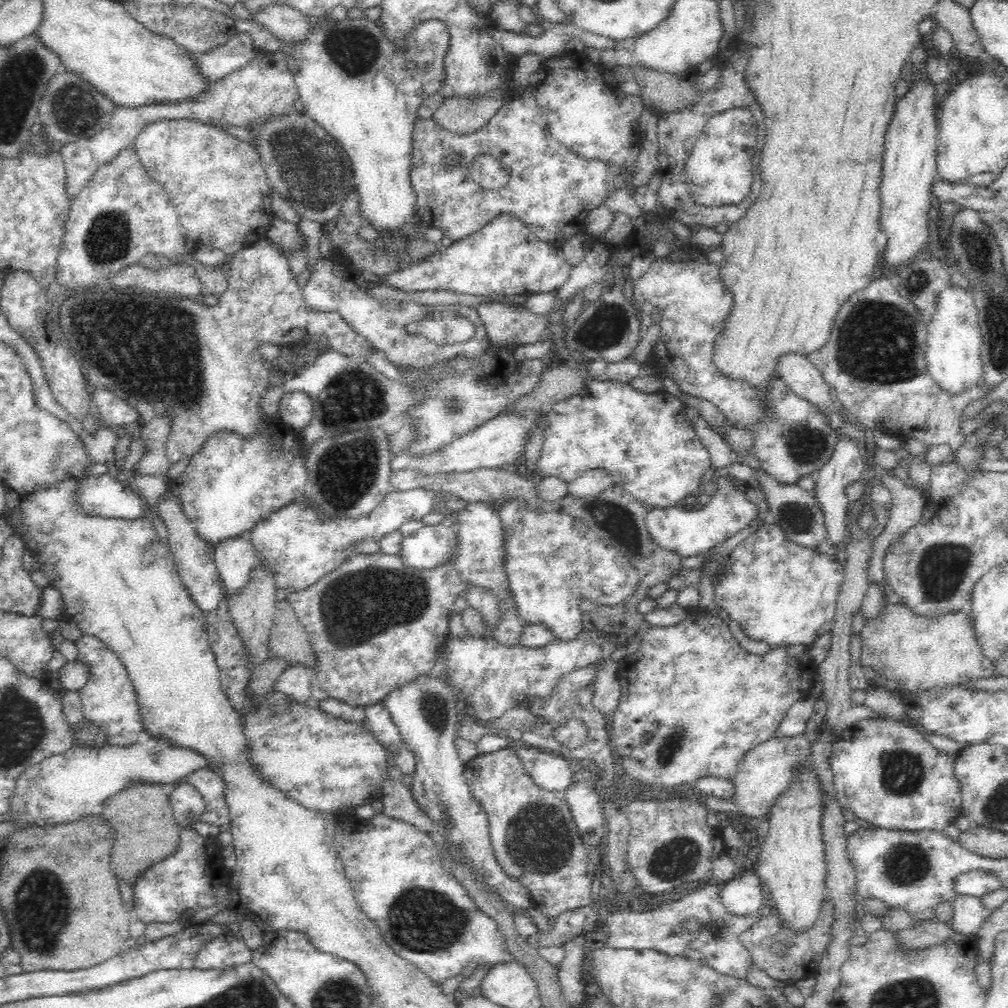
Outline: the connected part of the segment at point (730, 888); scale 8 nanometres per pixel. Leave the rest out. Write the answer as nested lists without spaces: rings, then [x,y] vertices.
[[[746,872],[719,885],[720,904],[734,916],[751,917],[763,904],[762,881],[754,872]]]

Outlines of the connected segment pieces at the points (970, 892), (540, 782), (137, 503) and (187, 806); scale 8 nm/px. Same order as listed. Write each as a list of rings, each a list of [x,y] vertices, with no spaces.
[[[970,870],[958,873],[952,880],[954,896],[966,896],[980,898],[985,894],[992,893],[1000,884],[996,877],[983,870]]]
[[[523,744],[519,747],[519,754],[525,770],[537,786],[565,792],[573,782],[574,770],[569,766],[570,760],[562,755]]]
[[[108,472],[100,476],[90,475],[84,478],[80,487],[82,505],[94,513],[112,518],[123,518],[124,520],[136,520],[145,516],[146,502],[124,477],[114,477]]]
[[[182,780],[175,784],[174,791],[169,795],[169,803],[175,820],[182,825],[188,825],[200,820],[205,809],[205,802],[199,789],[189,780]]]

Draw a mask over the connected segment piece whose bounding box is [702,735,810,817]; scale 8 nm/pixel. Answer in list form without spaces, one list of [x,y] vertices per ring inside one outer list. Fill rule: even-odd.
[[[796,735],[790,738],[773,738],[758,744],[753,750],[745,755],[744,761],[738,766],[733,784],[736,794],[732,800],[718,800],[708,795],[702,800],[702,807],[714,812],[730,812],[736,814],[748,814],[748,816],[761,817],[768,814],[770,806],[777,794],[780,794],[788,780],[790,780],[790,766],[806,756],[810,752],[810,742],[805,736]]]

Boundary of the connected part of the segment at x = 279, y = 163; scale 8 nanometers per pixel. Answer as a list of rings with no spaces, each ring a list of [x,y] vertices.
[[[286,111],[285,113],[268,113],[267,117],[248,123],[245,128],[249,132],[249,140],[258,151],[260,162],[264,167],[269,185],[273,192],[283,198],[304,219],[313,222],[332,221],[338,214],[341,202],[350,192],[351,187],[356,187],[356,176],[352,159],[338,138],[331,135],[305,112]]]

